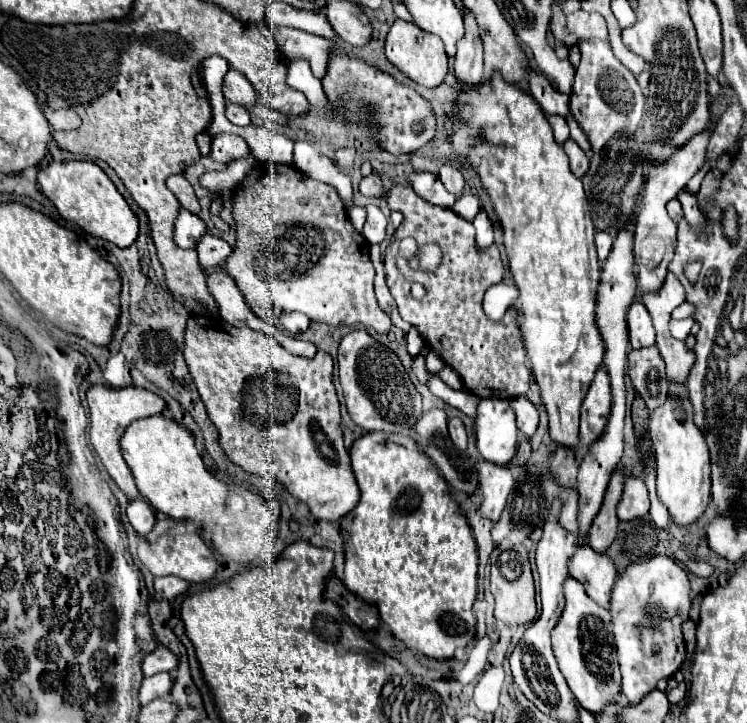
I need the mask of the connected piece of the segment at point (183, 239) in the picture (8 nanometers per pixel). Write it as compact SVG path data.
M186 209L178 211L178 217L174 221L174 243L180 249L194 249L198 239L204 233L206 233L206 225L198 215L194 215Z

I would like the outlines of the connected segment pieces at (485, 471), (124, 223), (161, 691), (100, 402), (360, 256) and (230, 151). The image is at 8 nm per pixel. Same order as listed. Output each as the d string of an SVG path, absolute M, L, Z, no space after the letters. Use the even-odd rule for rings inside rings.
M488 461L480 465L480 491L484 495L482 513L490 521L500 519L500 513L506 507L512 489L514 489L514 477L508 467L494 465Z
M50 161L38 173L38 185L44 195L56 205L58 213L82 227L86 233L106 239L118 247L130 247L138 237L138 217L118 193L110 177L92 161Z
M156 673L152 677L144 677L138 699L142 705L148 705L156 697L168 697L172 689L172 677L170 673Z
M92 385L86 393L86 401L88 401L88 409L90 409L90 441L96 449L96 453L102 459L102 465L106 467L106 471L110 473L110 477L116 481L116 485L130 497L136 499L138 497L138 487L134 483L132 471L128 469L122 451L120 451L120 437L126 431L126 427L140 417L150 417L150 415L158 415L164 411L166 403L162 397L158 397L156 393L148 391L148 389L140 389L140 387L122 387L122 389L112 389L106 385Z
M258 161L258 165L250 171L250 175L246 177L246 181L242 181L240 187L234 189L234 219L236 219L236 225L238 225L238 245L236 245L236 249L232 251L230 259L226 261L226 271L234 277L234 281L238 283L238 287L240 287L246 295L250 295L258 305L268 307L270 301L272 301L274 305L282 307L284 311L300 311L300 313L308 315L310 319L320 321L320 323L326 323L326 325L330 325L330 327L338 327L338 325L356 327L356 325L358 325L358 327L372 329L372 331L376 331L376 333L386 333L386 331L390 331L390 317L380 309L380 305L378 305L378 301L376 301L376 297L374 297L374 287L372 287L372 283L374 283L374 267L372 267L372 261L370 261L370 257L368 257L368 241L364 239L362 233L358 233L358 231L352 227L352 223L350 223L350 219L348 219L348 215L346 215L346 211L344 211L344 203L342 203L338 191L336 191L332 185L326 185L326 183L320 183L320 181L310 179L308 175L300 173L300 171L294 169L294 167L286 167L286 171L284 171L284 167L282 167L282 173L280 173L280 171L274 171L276 167L280 167L280 165L276 165L276 163L266 163L266 161ZM302 195L308 199L308 203L304 203L304 205L300 203Z
M220 133L212 137L212 151L210 151L212 159L218 163L232 163L238 159L248 159L252 157L248 143L238 137L238 135L230 135L230 133Z

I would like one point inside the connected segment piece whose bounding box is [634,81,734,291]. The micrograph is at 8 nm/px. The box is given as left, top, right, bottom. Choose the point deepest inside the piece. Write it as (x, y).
(654, 232)

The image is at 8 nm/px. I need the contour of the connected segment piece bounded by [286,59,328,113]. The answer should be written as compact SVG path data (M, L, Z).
M292 59L288 61L288 75L286 75L286 83L296 89L302 91L308 99L308 103L318 109L328 113L328 99L322 91L322 83L318 79L314 79L312 71L310 71L310 63L306 59Z

